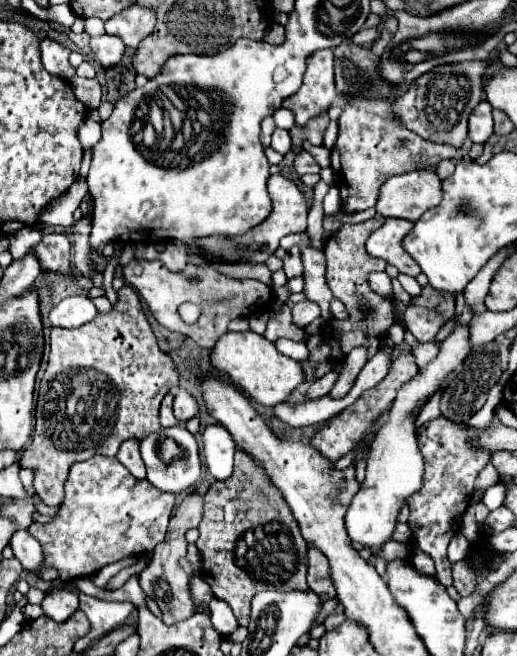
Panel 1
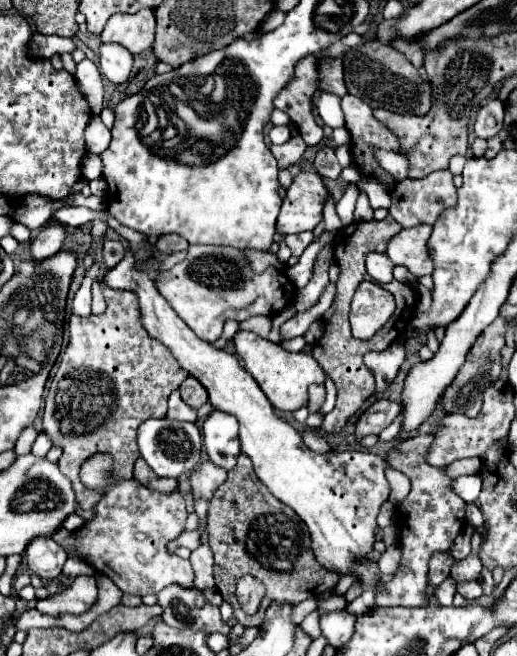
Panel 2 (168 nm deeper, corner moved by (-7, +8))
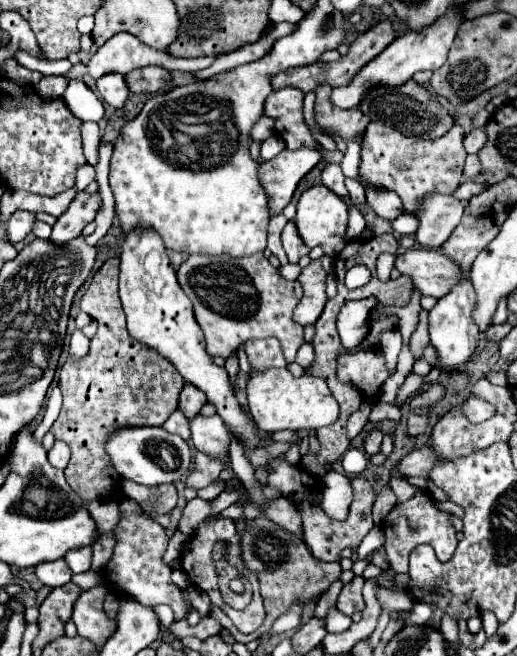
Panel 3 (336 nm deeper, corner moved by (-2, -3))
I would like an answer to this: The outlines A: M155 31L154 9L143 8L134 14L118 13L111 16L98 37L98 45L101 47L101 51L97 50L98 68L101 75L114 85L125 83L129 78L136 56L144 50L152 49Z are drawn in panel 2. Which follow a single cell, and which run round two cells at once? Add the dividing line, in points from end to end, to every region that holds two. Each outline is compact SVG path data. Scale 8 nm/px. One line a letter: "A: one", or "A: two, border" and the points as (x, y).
A: two, border (99, 42), (118, 43), (135, 56)

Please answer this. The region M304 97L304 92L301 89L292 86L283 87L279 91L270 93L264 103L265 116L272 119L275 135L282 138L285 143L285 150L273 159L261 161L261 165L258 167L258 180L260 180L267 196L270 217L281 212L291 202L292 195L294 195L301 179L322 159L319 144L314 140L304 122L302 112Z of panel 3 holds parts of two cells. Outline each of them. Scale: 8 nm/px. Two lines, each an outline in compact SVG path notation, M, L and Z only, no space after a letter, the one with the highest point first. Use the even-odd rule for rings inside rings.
M292 86L283 87L270 93L264 103L264 114L272 119L275 135L282 138L285 150L319 146L304 122L302 112L304 97L301 89Z
M320 147L283 150L273 159L261 161L258 180L267 196L269 216L281 212L292 200L301 179L322 159Z

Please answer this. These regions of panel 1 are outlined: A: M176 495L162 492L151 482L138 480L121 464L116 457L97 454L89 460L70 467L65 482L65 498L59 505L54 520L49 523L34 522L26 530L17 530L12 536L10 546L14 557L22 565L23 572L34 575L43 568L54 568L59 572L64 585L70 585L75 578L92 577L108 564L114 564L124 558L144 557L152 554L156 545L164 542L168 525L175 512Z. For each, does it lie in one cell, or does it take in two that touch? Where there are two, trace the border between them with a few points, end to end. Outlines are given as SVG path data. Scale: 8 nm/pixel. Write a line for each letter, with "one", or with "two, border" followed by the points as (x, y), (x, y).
A: two, border (27, 529), (41, 546), (44, 567)

